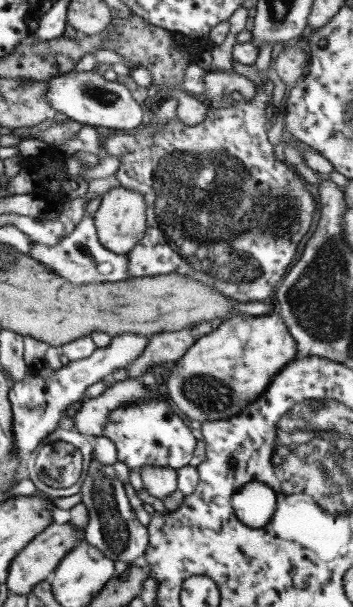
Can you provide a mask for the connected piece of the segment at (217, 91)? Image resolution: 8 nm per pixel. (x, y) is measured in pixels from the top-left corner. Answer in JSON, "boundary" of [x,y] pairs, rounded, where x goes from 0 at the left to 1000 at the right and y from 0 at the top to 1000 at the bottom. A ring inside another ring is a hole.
{"boundary":[[[581,117],[575,124],[578,168],[674,150],[694,166],[722,160],[722,142],[697,127],[660,117]]]}

